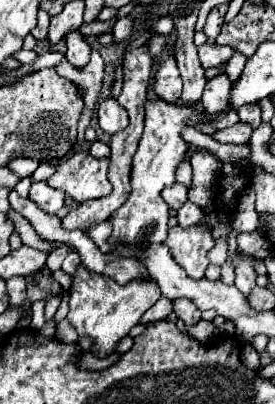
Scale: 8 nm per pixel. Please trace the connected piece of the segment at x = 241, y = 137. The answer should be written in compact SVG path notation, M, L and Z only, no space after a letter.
M238 122L238 124L232 126L232 128L218 130L218 132L214 134L214 138L220 140L220 142L230 142L230 144L246 144L246 142L250 140L250 136L252 136L252 130L254 130L254 128L250 128L250 124Z

